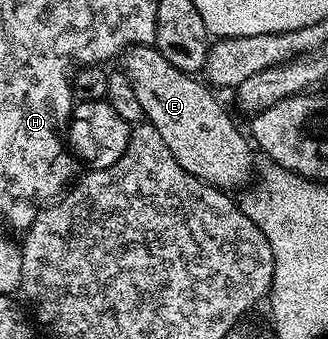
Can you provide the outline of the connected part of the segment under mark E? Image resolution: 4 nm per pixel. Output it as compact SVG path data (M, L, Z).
M152 45L130 47L124 52L124 59L124 73L133 83L145 119L163 137L171 157L179 161L184 171L226 193L232 192L232 187L244 188L254 178L254 148L246 132L244 135L233 124L232 117L217 100L218 92L208 82L200 83L196 74L175 69Z

